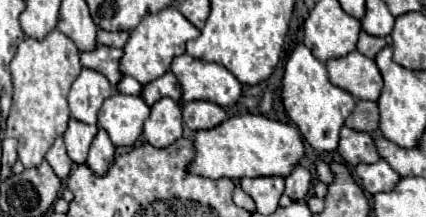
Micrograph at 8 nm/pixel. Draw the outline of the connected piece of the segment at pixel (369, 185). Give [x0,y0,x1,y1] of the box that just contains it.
[356,160,400,194]

